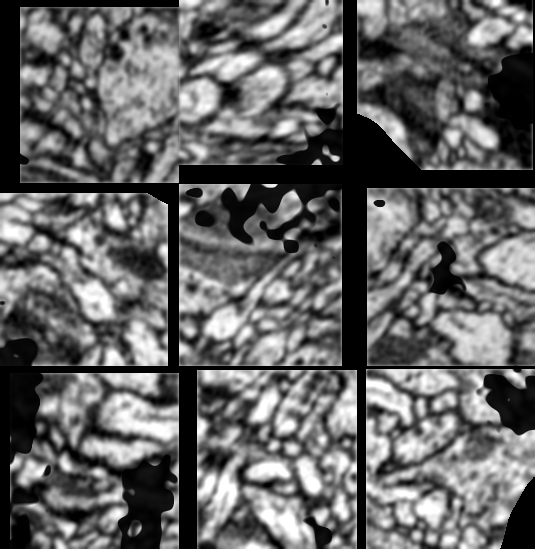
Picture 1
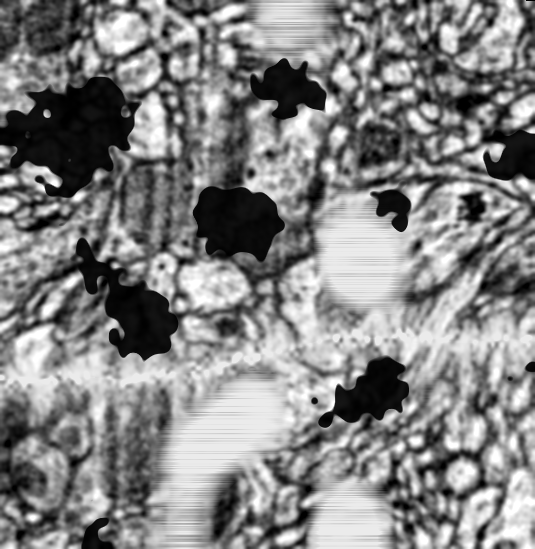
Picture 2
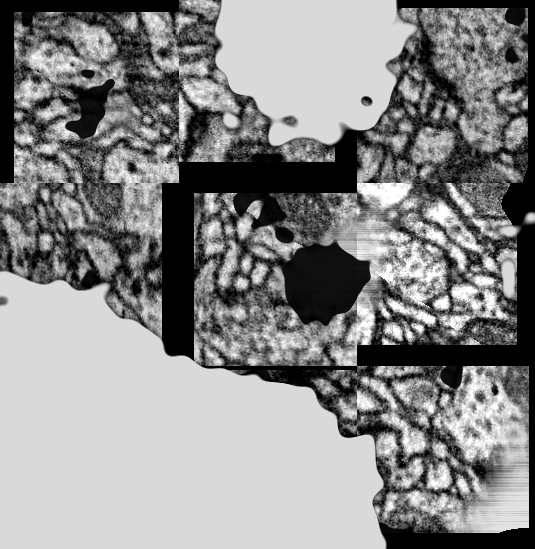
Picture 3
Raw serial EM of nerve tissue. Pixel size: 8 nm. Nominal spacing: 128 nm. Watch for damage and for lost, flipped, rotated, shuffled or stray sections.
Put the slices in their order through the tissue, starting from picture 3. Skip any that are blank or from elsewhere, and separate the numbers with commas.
3, 1, 2

